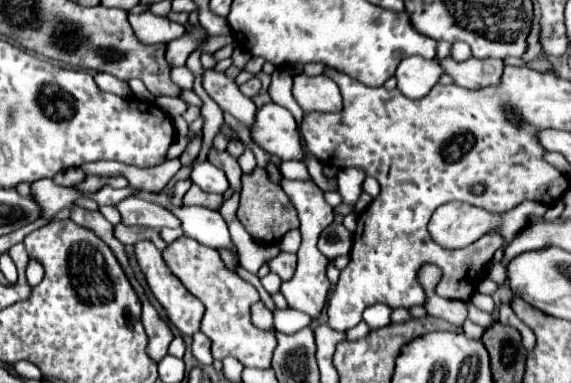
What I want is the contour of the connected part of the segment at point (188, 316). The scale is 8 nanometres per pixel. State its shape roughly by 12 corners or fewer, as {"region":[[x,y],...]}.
{"region":[[150,241],[134,245],[146,281],[184,333],[200,329],[204,305],[170,273]]}

